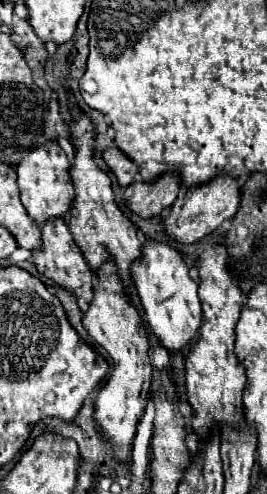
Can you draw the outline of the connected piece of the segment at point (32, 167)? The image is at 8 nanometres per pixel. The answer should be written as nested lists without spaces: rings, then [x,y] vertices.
[[[43,140],[41,146],[33,148],[17,164],[17,184],[21,192],[21,202],[27,208],[29,216],[43,224],[51,216],[65,216],[69,212],[69,202],[73,200],[73,188],[69,186],[69,158],[59,146],[57,140]]]

